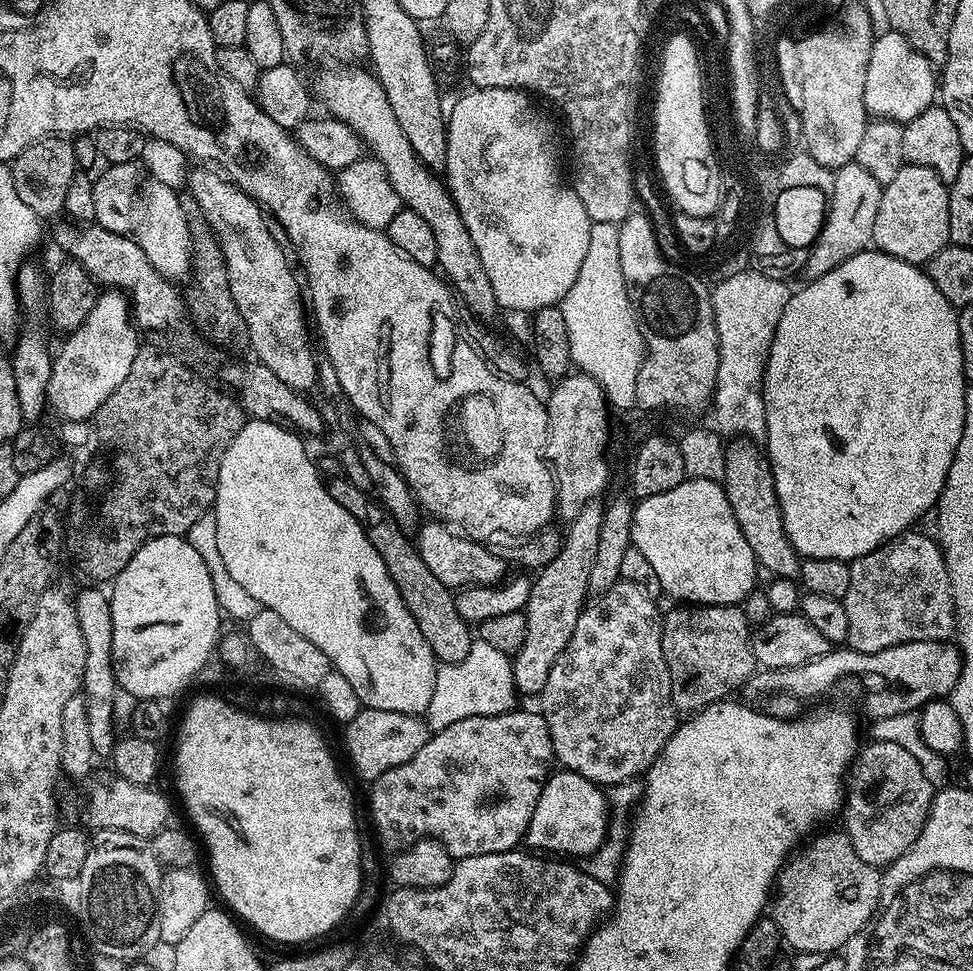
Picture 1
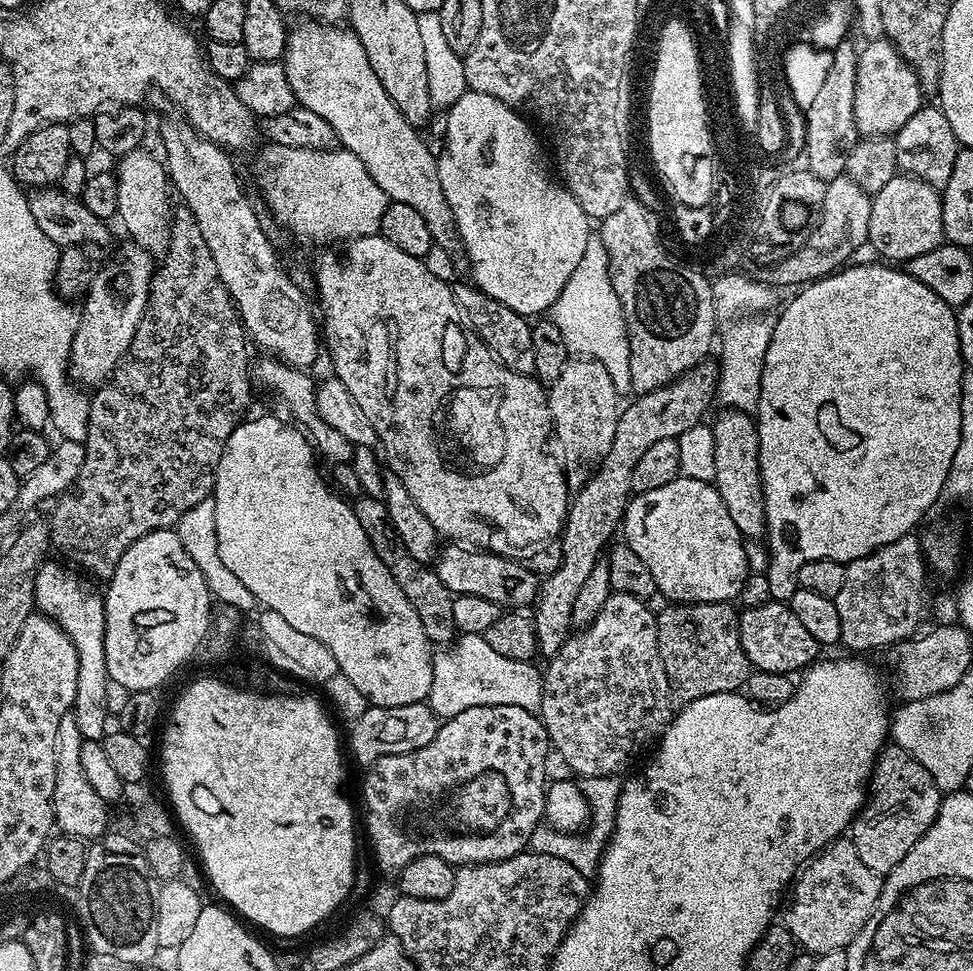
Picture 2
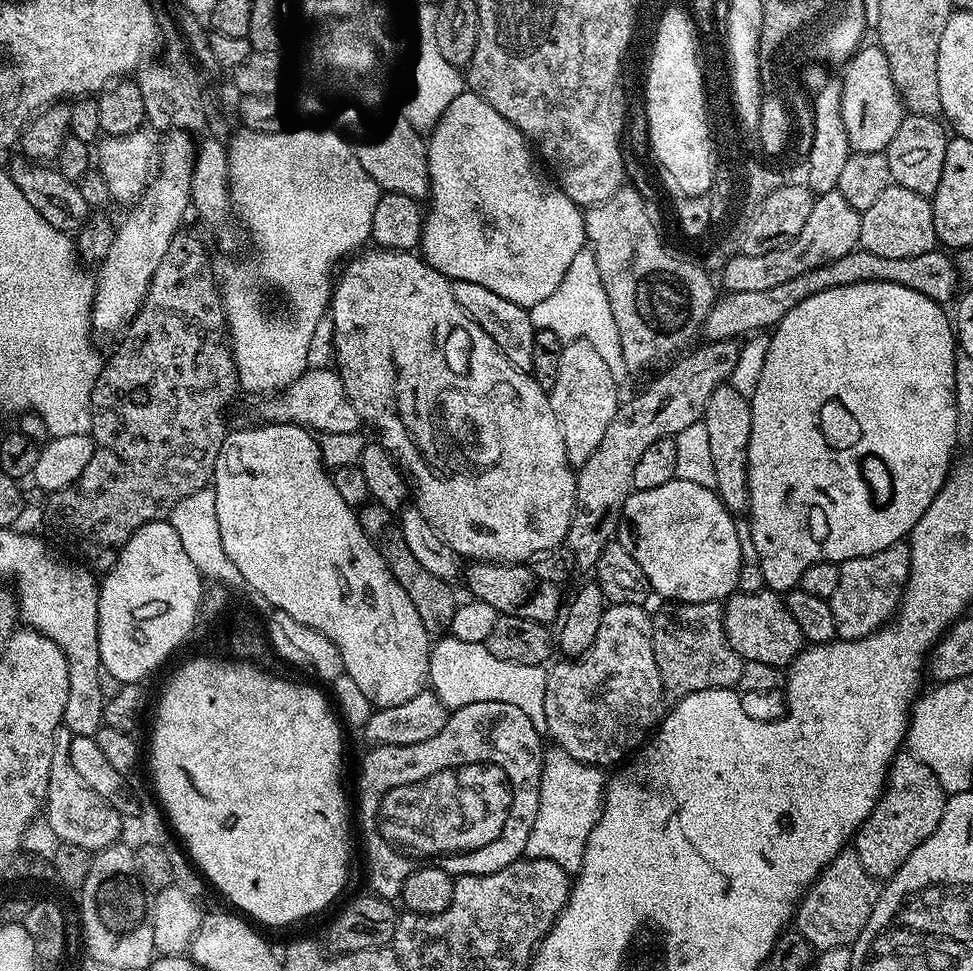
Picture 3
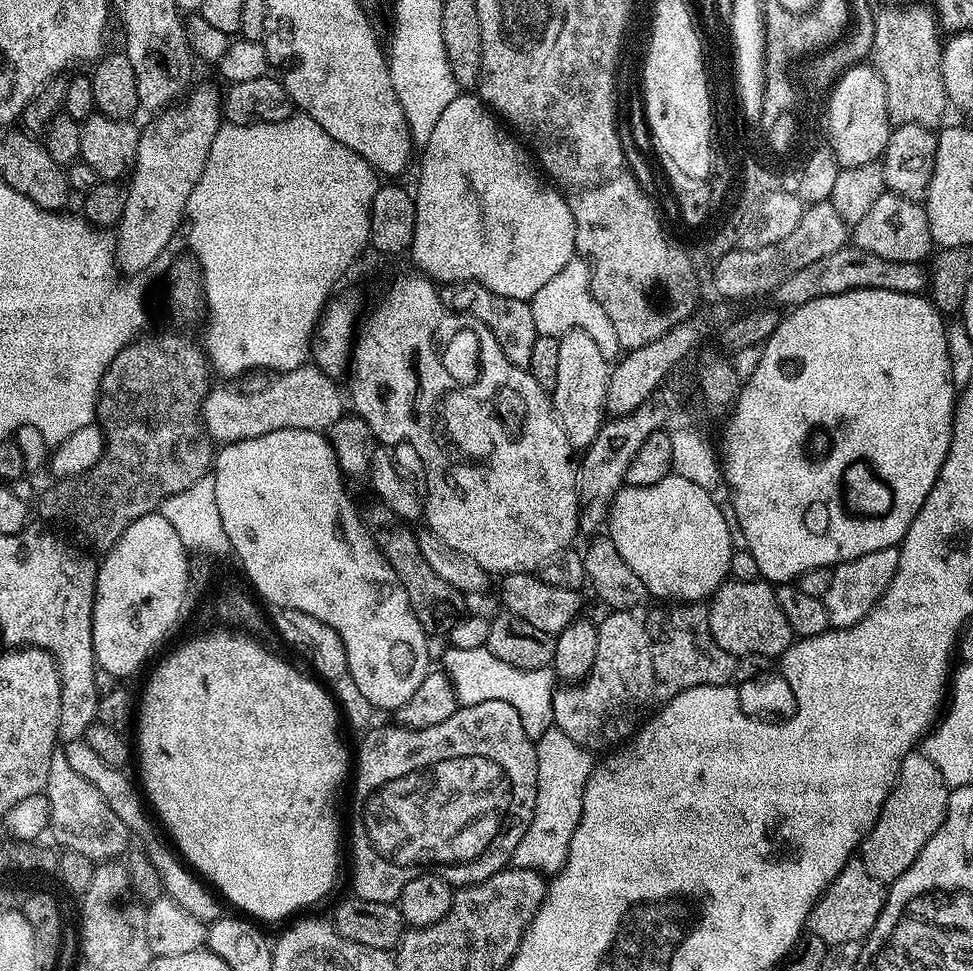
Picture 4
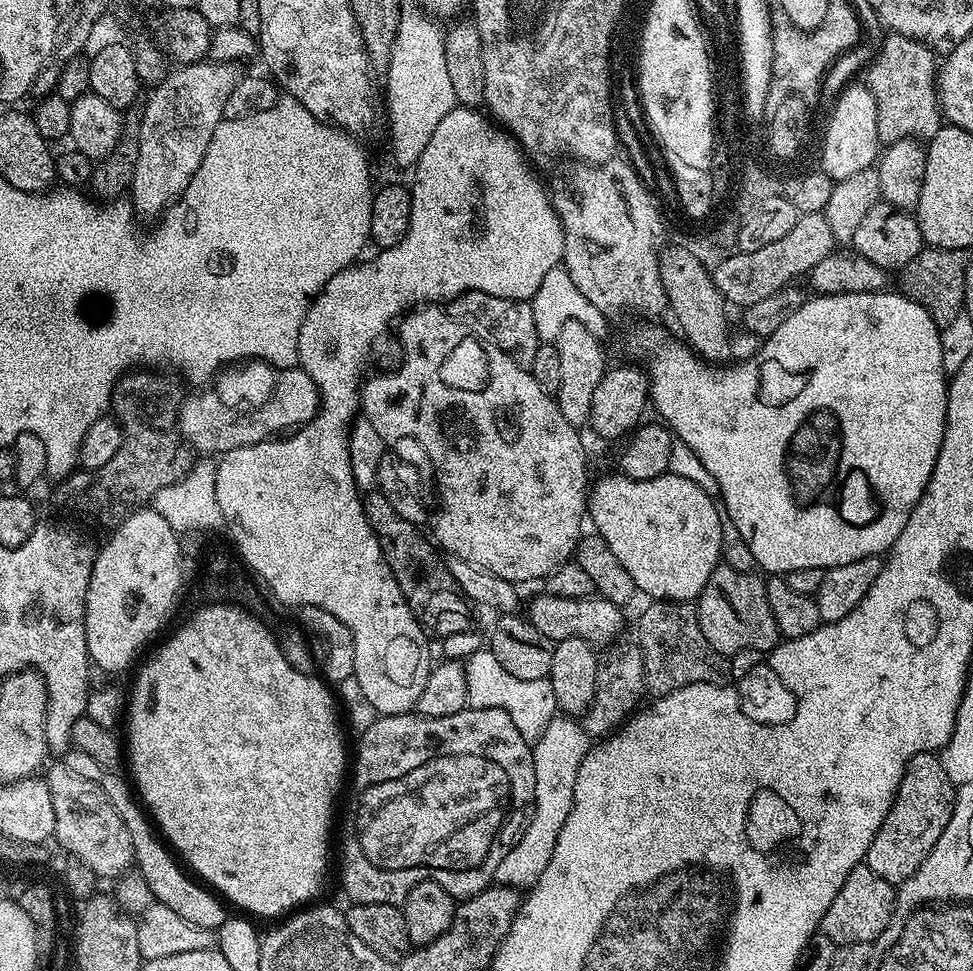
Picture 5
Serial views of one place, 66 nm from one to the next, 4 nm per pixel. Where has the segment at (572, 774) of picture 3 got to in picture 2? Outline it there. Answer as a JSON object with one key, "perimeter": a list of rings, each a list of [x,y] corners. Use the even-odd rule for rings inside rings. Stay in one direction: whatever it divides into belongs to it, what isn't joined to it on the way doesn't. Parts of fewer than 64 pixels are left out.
{"perimeter":[[[619,775],[614,776],[590,776],[581,781],[583,796],[587,800],[589,808],[590,832],[565,833],[556,829],[541,826],[536,828],[529,840],[531,851],[553,854],[554,857],[562,858],[570,862],[580,874],[593,877],[599,868],[600,857],[603,855],[607,843],[611,840],[613,828],[616,825],[617,800],[623,788],[623,779]]]}

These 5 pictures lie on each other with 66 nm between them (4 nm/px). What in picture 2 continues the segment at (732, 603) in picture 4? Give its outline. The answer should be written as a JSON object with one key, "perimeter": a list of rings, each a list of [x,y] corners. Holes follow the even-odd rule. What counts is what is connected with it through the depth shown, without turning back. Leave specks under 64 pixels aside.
{"perimeter":[[[769,602],[757,608],[745,608],[738,619],[742,650],[746,650],[748,663],[757,672],[796,674],[821,655],[822,645],[802,627],[802,622],[798,622],[787,603]]]}

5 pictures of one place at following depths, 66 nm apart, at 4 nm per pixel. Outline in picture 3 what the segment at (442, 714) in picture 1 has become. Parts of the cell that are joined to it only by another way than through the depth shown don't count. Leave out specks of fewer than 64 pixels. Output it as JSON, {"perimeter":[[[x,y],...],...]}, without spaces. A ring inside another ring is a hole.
{"perimeter":[[[450,634],[439,637],[431,645],[428,654],[427,683],[431,691],[449,710],[470,706],[470,702],[510,702],[518,706],[535,728],[544,728],[544,703],[546,702],[546,678],[544,666],[518,666],[518,662],[502,662],[490,654],[487,643],[462,642]]]}

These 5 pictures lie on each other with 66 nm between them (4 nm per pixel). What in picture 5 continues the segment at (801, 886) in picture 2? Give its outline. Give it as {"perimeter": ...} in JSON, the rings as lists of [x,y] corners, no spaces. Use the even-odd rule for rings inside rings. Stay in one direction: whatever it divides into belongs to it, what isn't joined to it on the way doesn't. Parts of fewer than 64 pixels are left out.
{"perimeter":[[[867,863],[857,864],[854,870],[850,870],[846,882],[842,882],[842,890],[838,890],[834,902],[830,902],[830,910],[826,910],[819,931],[826,933],[838,946],[874,941],[882,930],[886,930],[895,905],[896,888],[886,882],[886,878],[878,878]]]}

